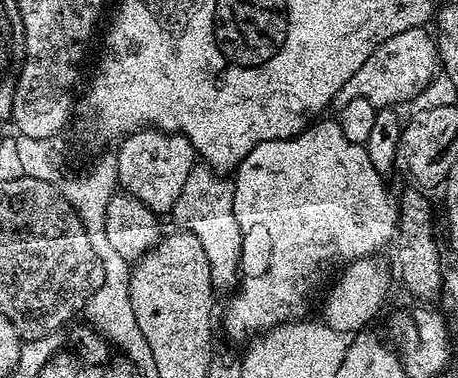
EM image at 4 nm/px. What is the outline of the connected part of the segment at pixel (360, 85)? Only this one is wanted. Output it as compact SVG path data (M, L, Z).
M414 27L378 45L364 60L359 71L348 80L352 84L352 100L368 100L378 110L411 103L438 70L437 45L433 35L427 32L425 27Z

